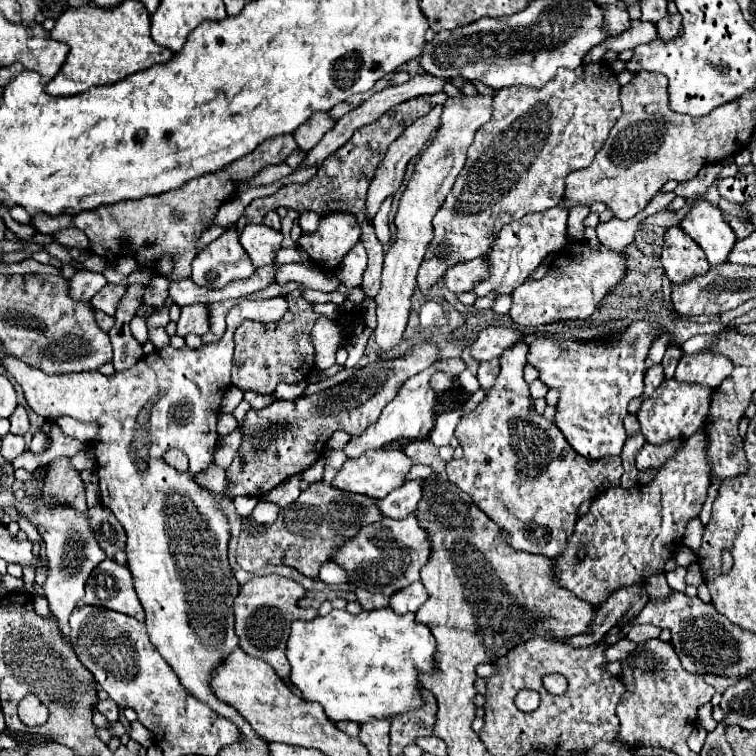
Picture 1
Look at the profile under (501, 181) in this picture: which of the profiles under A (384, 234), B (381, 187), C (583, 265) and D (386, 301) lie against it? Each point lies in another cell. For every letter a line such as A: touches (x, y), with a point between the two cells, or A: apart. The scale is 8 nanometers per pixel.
A: apart
B: apart
C: apart
D: touches (451, 189)

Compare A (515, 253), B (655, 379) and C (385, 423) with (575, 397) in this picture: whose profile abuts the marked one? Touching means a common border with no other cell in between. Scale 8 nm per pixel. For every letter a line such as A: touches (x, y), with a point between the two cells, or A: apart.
A: apart
B: touches (643, 383)
C: apart

